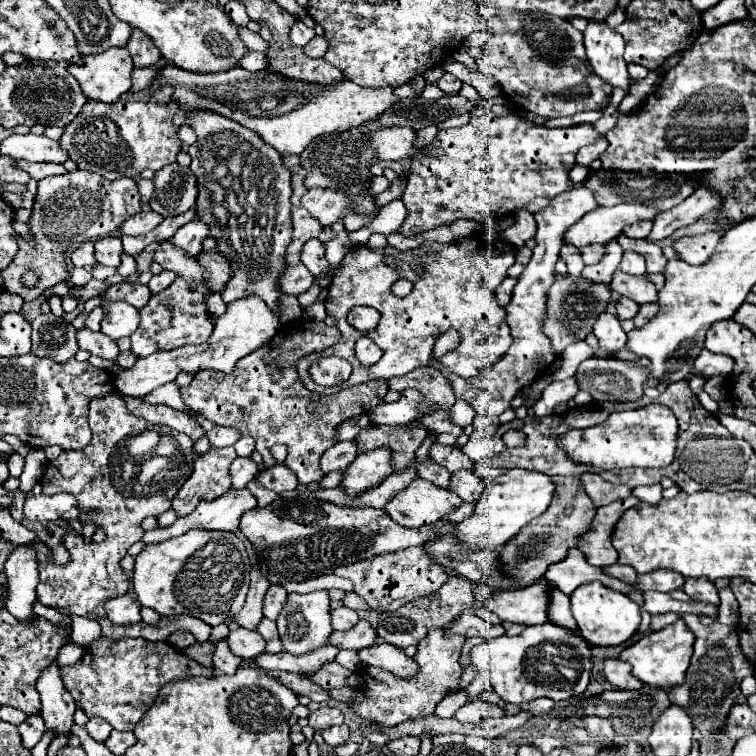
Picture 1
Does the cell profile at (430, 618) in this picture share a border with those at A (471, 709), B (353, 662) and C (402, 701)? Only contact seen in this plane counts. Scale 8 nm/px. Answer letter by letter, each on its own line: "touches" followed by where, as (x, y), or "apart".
A: apart
B: apart
C: touches (428, 631)

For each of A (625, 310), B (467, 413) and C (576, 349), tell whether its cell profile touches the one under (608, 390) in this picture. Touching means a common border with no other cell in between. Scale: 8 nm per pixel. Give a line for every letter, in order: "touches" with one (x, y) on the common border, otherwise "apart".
A: apart
B: apart
C: touches (580, 363)

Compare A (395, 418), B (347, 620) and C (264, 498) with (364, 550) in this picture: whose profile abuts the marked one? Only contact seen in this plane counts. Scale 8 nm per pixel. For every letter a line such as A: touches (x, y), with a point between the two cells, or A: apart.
A: apart
B: apart
C: touches (270, 503)

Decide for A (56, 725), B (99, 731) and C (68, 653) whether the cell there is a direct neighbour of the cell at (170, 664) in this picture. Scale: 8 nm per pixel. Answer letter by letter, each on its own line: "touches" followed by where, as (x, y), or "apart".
A: touches (65, 688)
B: touches (104, 720)
C: touches (75, 662)

